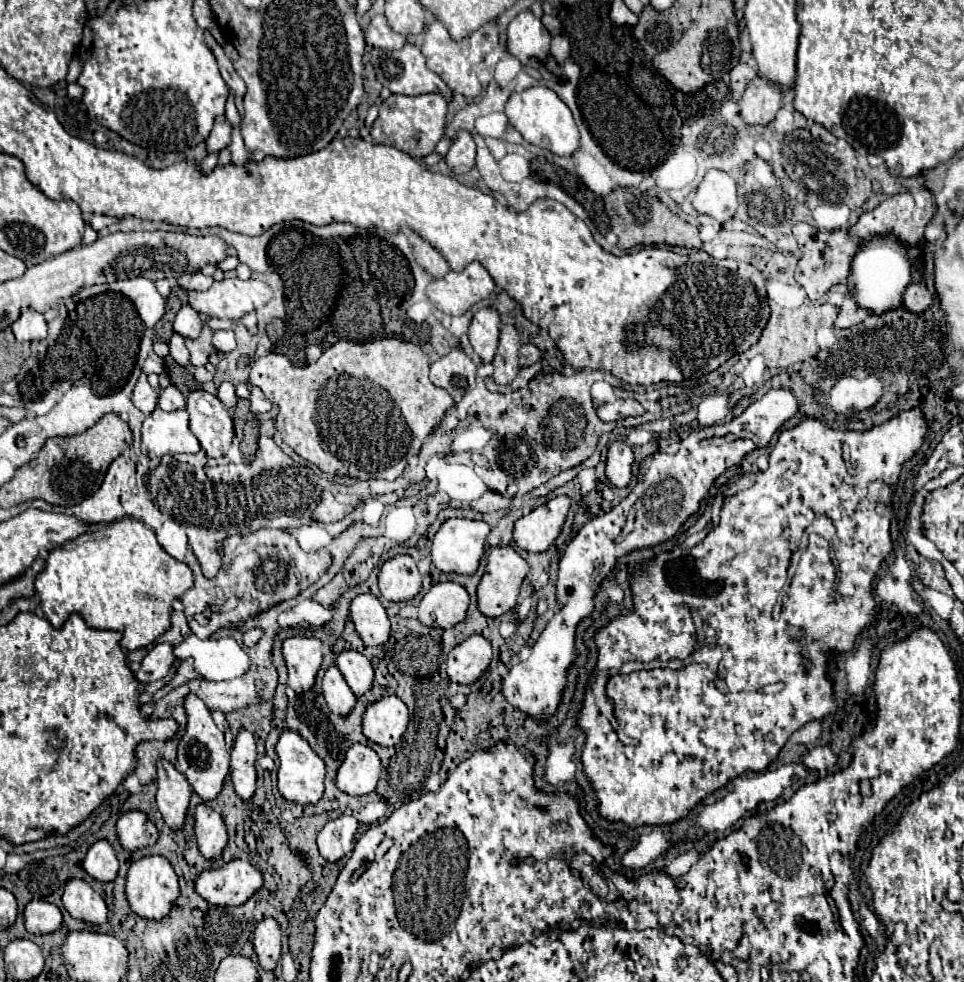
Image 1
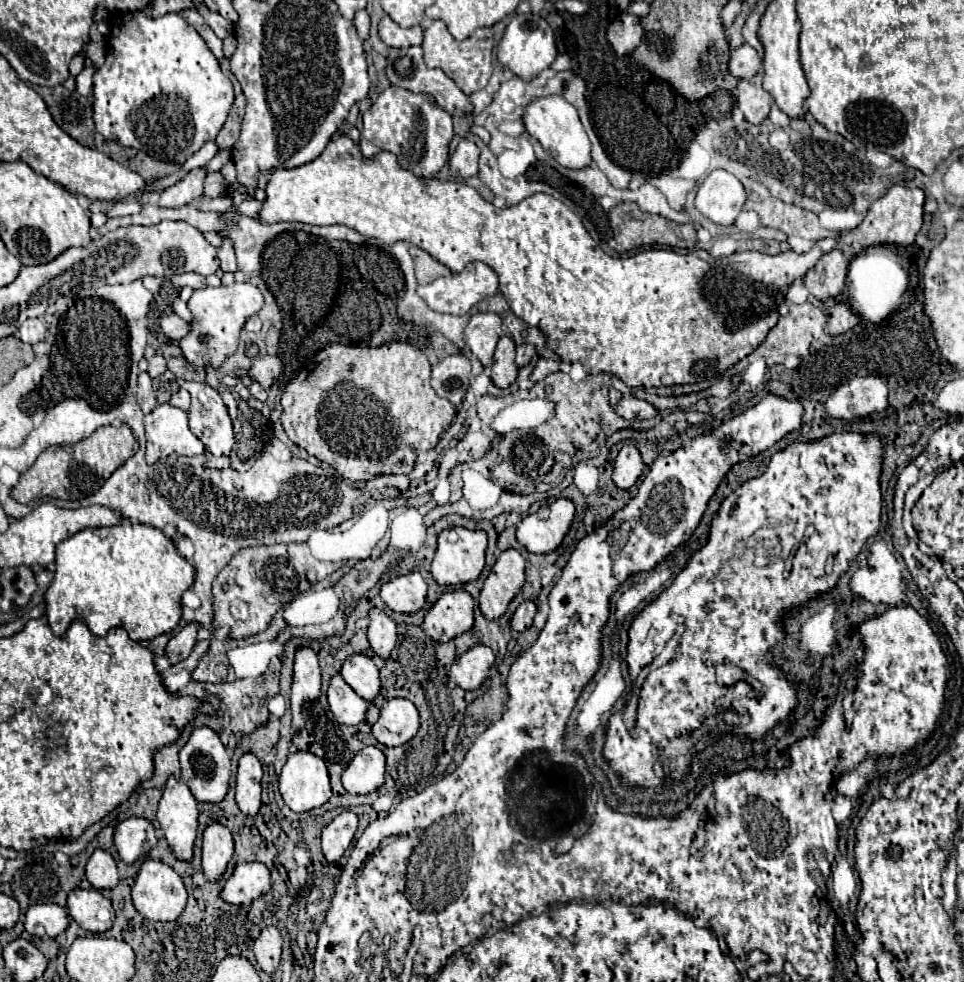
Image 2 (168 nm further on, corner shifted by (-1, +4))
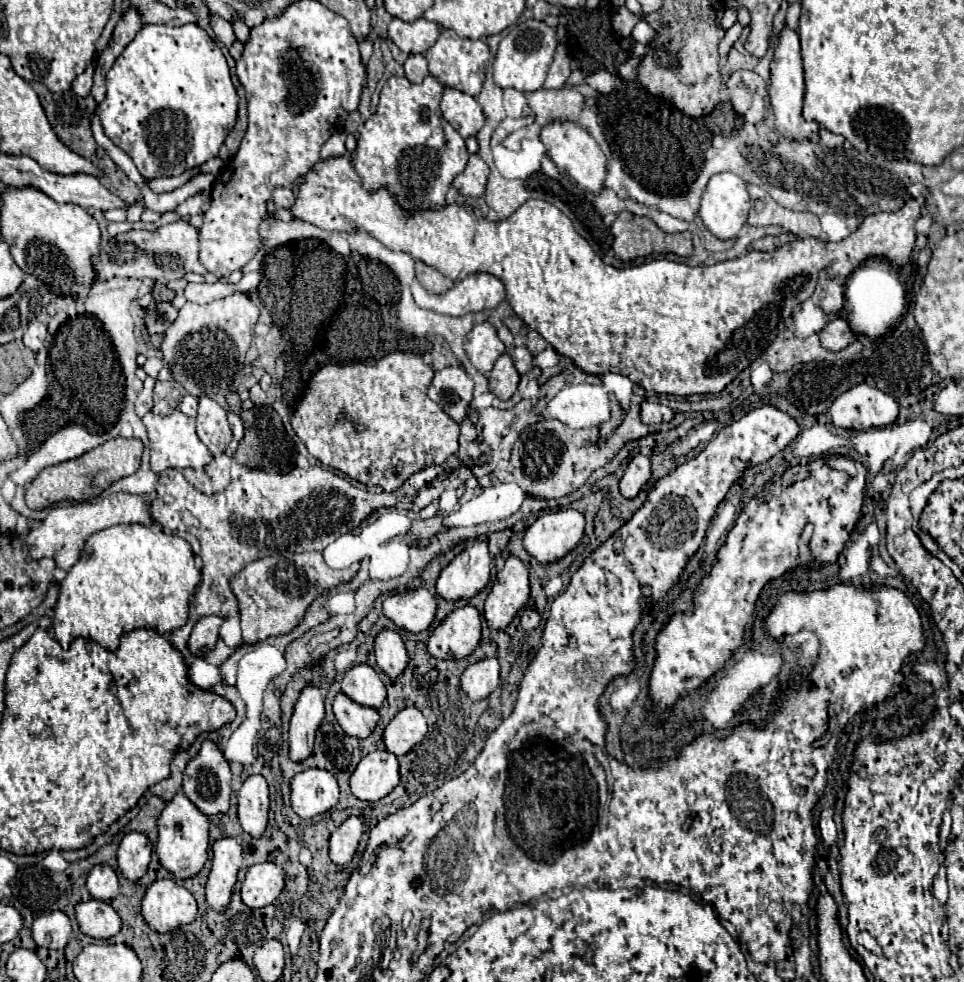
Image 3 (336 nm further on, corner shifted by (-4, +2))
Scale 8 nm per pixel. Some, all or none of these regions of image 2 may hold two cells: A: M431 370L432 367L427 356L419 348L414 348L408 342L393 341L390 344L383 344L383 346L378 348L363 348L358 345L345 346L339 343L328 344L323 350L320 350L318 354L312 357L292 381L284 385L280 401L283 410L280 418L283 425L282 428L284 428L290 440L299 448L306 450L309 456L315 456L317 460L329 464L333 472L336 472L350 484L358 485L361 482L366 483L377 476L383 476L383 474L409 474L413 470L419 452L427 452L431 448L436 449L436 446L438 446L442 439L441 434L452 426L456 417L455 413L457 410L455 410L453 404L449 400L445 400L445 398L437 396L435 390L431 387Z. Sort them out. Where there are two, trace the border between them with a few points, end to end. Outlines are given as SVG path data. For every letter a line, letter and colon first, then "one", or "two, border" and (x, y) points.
A: one

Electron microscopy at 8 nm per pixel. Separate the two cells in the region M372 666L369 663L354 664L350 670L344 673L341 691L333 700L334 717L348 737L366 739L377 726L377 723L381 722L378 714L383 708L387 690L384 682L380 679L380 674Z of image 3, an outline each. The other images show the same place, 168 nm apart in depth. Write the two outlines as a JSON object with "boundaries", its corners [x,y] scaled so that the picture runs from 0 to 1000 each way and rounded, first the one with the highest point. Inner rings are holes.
{"boundaries":[[[[383,675],[367,676],[357,685],[354,704],[370,717],[396,723],[401,703],[386,678]]],[[[355,704],[351,705],[350,709],[348,709],[344,720],[346,730],[349,730],[351,737],[353,737],[356,741],[356,745],[358,745],[361,751],[380,753],[391,739],[391,736],[395,735],[395,732],[392,731],[392,727],[395,726],[394,723],[370,717],[367,713],[361,711]]]]}

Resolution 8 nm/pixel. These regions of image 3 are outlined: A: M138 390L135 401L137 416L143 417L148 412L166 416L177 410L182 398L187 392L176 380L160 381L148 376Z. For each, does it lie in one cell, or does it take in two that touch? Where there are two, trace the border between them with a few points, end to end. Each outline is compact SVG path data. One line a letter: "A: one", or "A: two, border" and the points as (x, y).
A: two, border (157, 380), (152, 390), (152, 410)

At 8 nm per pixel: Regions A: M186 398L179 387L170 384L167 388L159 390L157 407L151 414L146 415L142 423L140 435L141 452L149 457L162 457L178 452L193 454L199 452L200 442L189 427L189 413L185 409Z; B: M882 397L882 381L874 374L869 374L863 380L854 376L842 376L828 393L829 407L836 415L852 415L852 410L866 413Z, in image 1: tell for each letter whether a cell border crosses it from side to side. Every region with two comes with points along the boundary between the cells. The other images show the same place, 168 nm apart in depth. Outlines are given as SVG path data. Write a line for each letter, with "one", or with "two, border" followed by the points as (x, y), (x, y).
A: two, border (157, 407), (159, 406), (164, 410), (184, 408)
B: one

